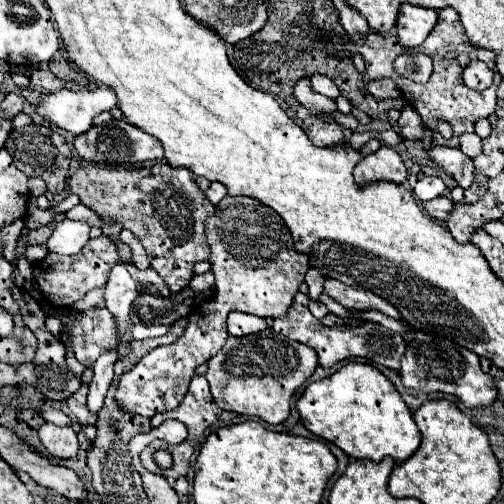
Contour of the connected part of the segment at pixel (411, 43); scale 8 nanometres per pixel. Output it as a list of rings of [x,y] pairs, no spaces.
[[[401,4],[399,18],[395,24],[399,44],[403,44],[405,48],[417,48],[429,36],[435,22],[437,22],[435,10],[411,6],[411,4]]]

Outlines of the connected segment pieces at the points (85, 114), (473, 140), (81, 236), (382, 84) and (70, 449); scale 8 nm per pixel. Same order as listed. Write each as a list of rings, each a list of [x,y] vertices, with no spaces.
[[[101,86],[93,92],[87,90],[59,90],[51,96],[43,98],[35,110],[49,120],[49,124],[55,124],[63,130],[69,130],[73,134],[83,134],[91,128],[91,122],[97,114],[113,110],[117,106],[117,94]]]
[[[463,134],[463,136],[459,136],[459,140],[461,140],[459,148],[467,156],[475,158],[475,156],[479,156],[483,152],[483,142],[481,142],[481,138],[477,134]]]
[[[63,220],[55,226],[51,238],[47,240],[47,248],[57,254],[75,254],[89,242],[91,226],[87,222]]]
[[[385,78],[385,80],[373,80],[367,82],[367,90],[369,94],[373,94],[375,98],[399,98],[399,88],[393,82],[393,78]]]
[[[43,424],[39,428],[39,438],[53,458],[67,460],[67,458],[77,456],[77,450],[79,450],[77,434],[69,426],[61,428],[61,426],[55,426],[55,424]]]

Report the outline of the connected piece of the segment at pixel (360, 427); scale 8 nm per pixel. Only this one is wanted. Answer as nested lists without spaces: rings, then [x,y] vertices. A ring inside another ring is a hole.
[[[349,362],[329,378],[323,378],[319,382],[311,382],[303,396],[297,402],[297,410],[301,414],[301,420],[309,432],[313,432],[319,438],[325,438],[339,446],[347,456],[351,458],[367,458],[373,462],[383,460],[385,456],[395,458],[397,462],[405,462],[409,456],[413,456],[421,444],[421,432],[403,402],[401,394],[395,390],[395,386],[389,382],[389,378],[379,372],[375,366],[365,362]]]

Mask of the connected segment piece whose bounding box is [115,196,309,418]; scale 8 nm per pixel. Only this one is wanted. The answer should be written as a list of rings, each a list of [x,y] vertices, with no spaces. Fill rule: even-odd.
[[[225,196],[215,206],[215,214],[205,222],[205,236],[207,236],[207,242],[211,248],[209,262],[211,262],[211,272],[215,274],[215,296],[213,296],[213,300],[207,298],[201,304],[193,306],[193,310],[187,316],[187,328],[185,328],[183,336],[179,336],[171,346],[151,350],[131,370],[127,370],[121,376],[121,380],[117,384],[115,400],[123,412],[135,412],[135,414],[151,418],[157,412],[167,412],[167,410],[177,408],[179,402],[183,400],[183,396],[187,394],[187,388],[195,374],[195,368],[199,364],[207,362],[213,354],[217,354],[219,348],[223,348],[225,338],[227,338],[225,320],[231,310],[249,312],[249,314],[255,314],[261,318],[267,318],[267,316],[279,318],[279,316],[287,314],[289,306],[293,304],[295,294],[299,292],[299,284],[303,282],[303,276],[309,268],[309,260],[307,260],[307,256],[295,252],[289,228],[283,224],[283,220],[275,212],[271,212],[271,208],[259,204],[257,200],[251,200],[251,198]]]

